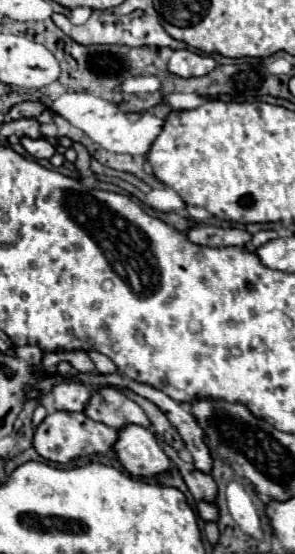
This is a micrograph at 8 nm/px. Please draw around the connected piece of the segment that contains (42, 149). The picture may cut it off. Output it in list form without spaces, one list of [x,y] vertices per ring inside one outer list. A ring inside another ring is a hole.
[[[21,137],[21,145],[25,147],[25,151],[29,155],[33,155],[35,159],[51,159],[51,155],[55,153],[55,147],[47,141],[47,139],[29,139],[29,137]]]

